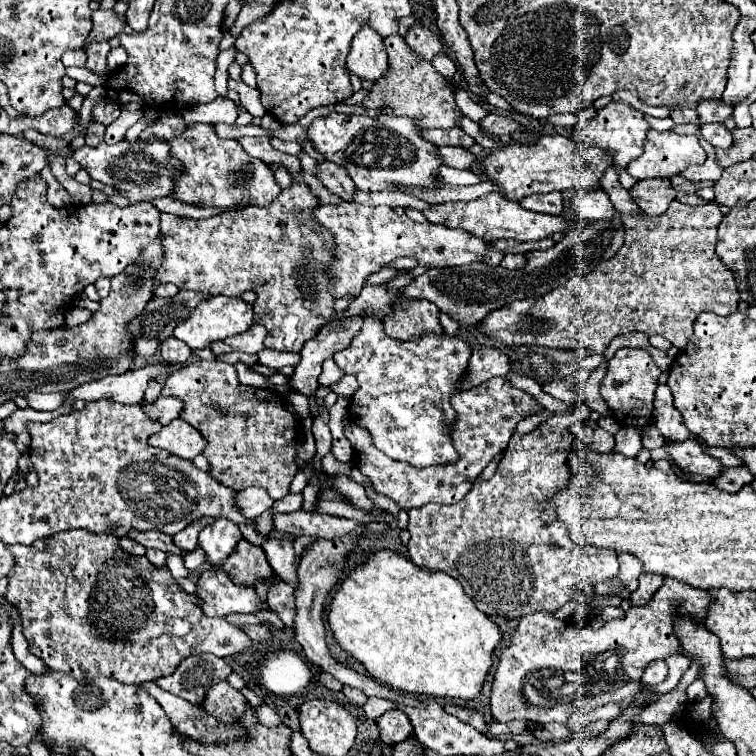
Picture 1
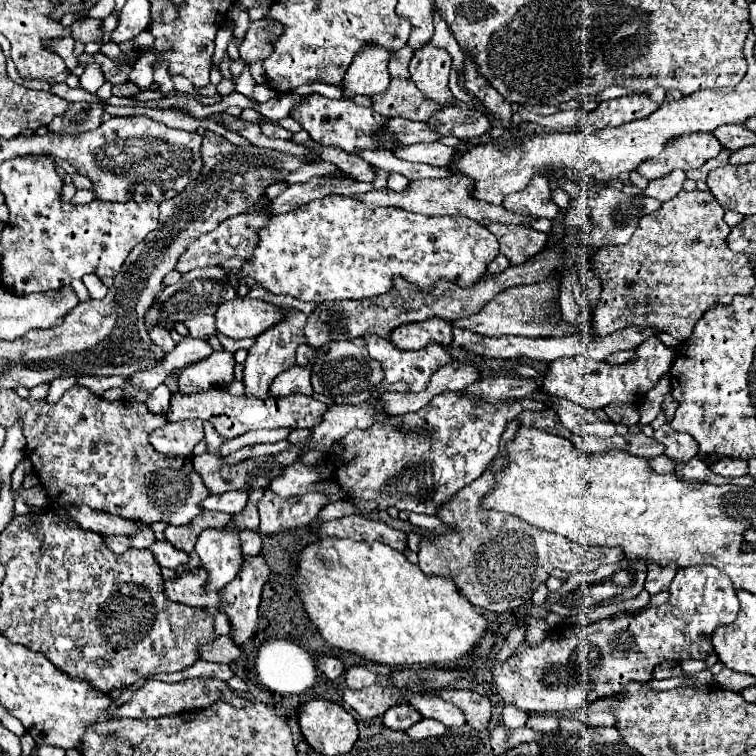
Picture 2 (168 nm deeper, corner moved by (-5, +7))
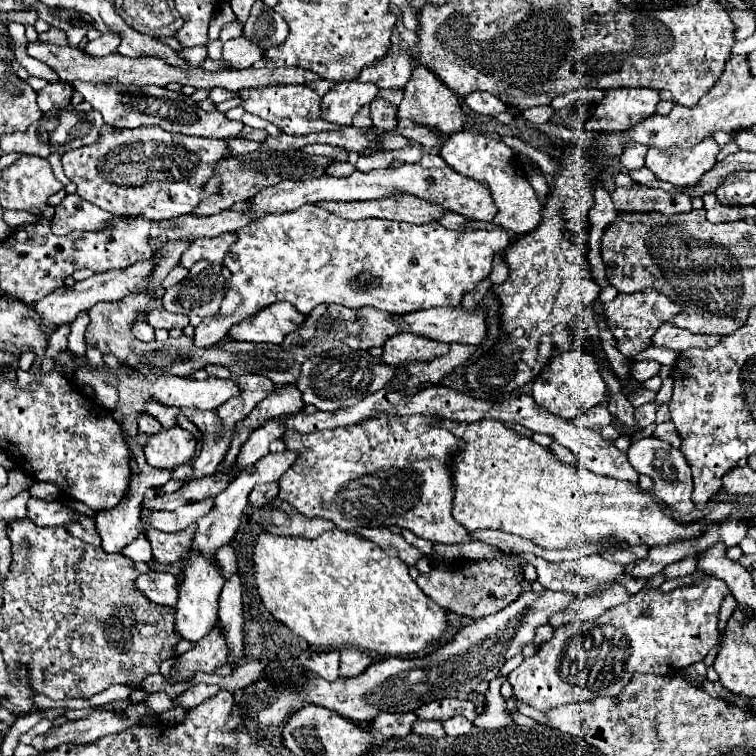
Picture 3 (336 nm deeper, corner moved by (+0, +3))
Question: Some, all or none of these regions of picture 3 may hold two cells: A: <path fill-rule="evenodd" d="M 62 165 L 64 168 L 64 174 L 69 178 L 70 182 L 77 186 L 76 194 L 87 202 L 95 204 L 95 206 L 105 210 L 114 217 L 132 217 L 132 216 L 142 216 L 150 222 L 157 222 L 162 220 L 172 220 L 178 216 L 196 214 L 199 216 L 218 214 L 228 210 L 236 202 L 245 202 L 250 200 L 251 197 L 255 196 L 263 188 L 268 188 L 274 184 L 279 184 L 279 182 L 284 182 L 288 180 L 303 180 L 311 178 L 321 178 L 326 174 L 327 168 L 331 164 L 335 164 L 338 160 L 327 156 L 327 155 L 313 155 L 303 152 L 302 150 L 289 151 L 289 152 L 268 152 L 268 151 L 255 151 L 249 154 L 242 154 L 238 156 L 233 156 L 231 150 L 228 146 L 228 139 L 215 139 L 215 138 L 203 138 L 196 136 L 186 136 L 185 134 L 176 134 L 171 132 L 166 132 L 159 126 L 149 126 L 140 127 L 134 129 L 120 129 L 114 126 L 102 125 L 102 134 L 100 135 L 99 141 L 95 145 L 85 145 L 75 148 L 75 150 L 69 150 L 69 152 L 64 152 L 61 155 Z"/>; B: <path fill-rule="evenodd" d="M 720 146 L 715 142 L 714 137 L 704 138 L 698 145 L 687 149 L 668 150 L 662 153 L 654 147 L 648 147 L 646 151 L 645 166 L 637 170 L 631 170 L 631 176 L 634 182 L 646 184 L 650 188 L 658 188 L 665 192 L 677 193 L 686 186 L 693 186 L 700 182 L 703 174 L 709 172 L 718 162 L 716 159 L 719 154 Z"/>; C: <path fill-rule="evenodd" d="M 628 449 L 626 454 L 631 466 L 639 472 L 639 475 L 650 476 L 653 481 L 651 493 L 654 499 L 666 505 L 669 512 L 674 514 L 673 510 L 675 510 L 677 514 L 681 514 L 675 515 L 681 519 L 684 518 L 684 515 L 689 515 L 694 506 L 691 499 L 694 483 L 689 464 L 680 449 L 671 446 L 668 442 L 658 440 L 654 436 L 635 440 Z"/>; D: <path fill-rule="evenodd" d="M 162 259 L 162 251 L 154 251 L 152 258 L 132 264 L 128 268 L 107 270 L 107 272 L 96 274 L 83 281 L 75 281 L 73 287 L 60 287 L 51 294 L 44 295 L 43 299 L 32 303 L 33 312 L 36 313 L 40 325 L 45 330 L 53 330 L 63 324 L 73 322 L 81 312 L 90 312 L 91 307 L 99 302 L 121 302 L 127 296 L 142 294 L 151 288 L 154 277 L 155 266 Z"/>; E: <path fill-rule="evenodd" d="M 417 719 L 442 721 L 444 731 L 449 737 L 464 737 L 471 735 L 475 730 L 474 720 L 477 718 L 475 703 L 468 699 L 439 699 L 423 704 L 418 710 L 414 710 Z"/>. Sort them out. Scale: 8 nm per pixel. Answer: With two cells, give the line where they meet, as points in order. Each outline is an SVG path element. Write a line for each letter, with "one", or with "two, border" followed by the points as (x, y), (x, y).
A: two, border (232, 156), (224, 157), (215, 167), (214, 175), (203, 186), (202, 197), (192, 213)
B: two, border (644, 166), (660, 180), (678, 185), (681, 188)
C: one
D: one
E: two, border (442, 721), (457, 714), (473, 721)

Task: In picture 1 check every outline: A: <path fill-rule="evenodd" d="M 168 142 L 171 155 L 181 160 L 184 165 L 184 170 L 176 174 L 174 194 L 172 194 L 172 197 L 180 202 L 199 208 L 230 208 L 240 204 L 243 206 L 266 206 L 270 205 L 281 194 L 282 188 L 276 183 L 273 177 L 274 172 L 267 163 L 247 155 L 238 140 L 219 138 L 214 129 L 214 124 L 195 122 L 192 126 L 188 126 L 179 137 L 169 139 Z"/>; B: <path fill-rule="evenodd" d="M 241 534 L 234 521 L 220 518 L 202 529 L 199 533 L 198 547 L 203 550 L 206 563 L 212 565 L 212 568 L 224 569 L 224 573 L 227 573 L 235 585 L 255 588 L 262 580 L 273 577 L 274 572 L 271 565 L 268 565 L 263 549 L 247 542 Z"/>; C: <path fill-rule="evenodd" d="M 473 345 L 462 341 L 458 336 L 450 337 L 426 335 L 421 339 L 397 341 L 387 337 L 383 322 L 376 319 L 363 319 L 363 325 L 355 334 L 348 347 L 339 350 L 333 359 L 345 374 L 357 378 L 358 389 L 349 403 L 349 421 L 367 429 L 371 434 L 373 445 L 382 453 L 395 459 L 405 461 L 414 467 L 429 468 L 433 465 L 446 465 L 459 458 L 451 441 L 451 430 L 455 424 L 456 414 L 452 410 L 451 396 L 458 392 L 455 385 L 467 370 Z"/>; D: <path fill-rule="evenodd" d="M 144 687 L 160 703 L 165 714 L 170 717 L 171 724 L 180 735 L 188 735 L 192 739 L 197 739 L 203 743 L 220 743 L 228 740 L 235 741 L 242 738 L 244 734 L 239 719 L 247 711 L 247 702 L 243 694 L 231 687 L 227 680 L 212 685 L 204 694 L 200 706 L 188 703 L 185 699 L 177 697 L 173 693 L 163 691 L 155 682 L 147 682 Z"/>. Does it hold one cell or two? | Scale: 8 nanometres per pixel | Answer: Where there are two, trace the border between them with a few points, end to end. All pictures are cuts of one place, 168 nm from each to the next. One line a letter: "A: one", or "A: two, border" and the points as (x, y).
A: one
B: two, border (242, 538), (221, 564), (222, 567)
C: one
D: two, border (199, 706), (223, 723), (238, 722)

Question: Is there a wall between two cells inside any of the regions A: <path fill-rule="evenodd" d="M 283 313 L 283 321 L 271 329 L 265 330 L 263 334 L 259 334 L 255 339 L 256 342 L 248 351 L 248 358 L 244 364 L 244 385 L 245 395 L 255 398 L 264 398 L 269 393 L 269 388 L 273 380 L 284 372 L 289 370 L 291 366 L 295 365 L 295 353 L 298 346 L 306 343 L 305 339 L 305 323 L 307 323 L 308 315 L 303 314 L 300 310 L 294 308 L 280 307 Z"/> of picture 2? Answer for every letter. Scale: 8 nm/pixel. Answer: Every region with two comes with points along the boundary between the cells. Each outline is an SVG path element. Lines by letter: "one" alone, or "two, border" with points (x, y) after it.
A: one

